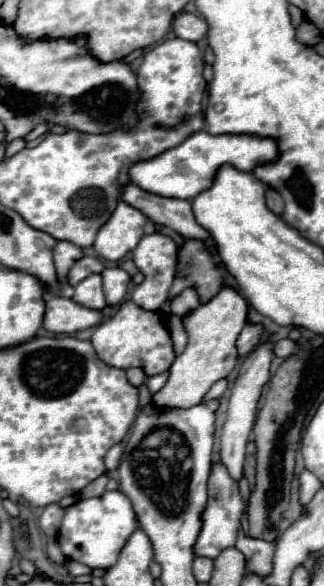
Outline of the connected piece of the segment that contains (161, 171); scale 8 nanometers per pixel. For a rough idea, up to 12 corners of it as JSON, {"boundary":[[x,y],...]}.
{"boundary":[[204,130],[130,168],[146,192],[192,200],[216,172],[280,158],[278,142]]}

